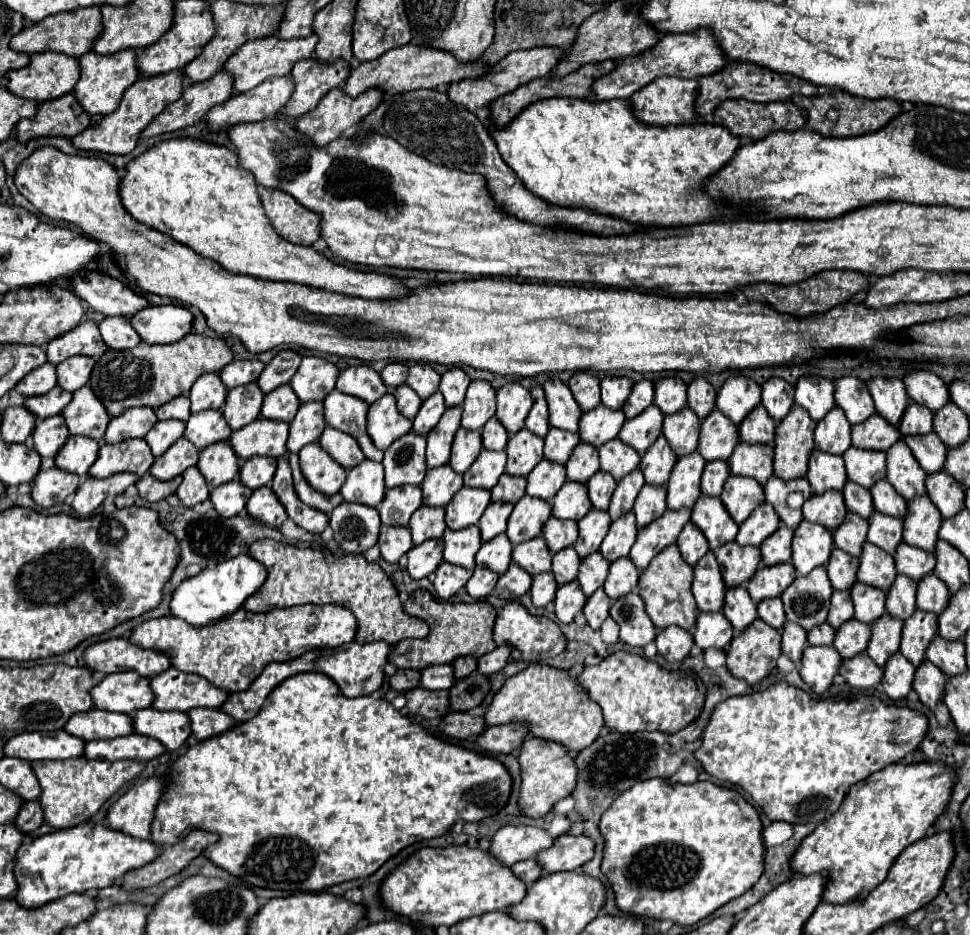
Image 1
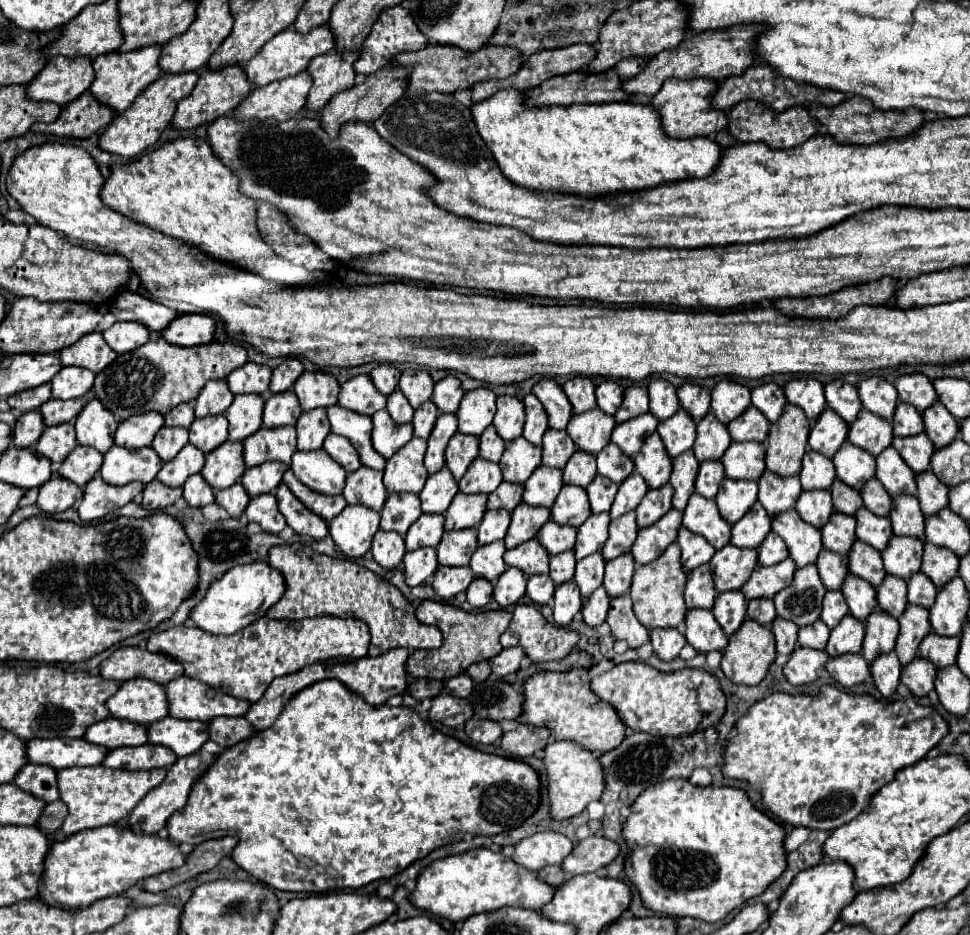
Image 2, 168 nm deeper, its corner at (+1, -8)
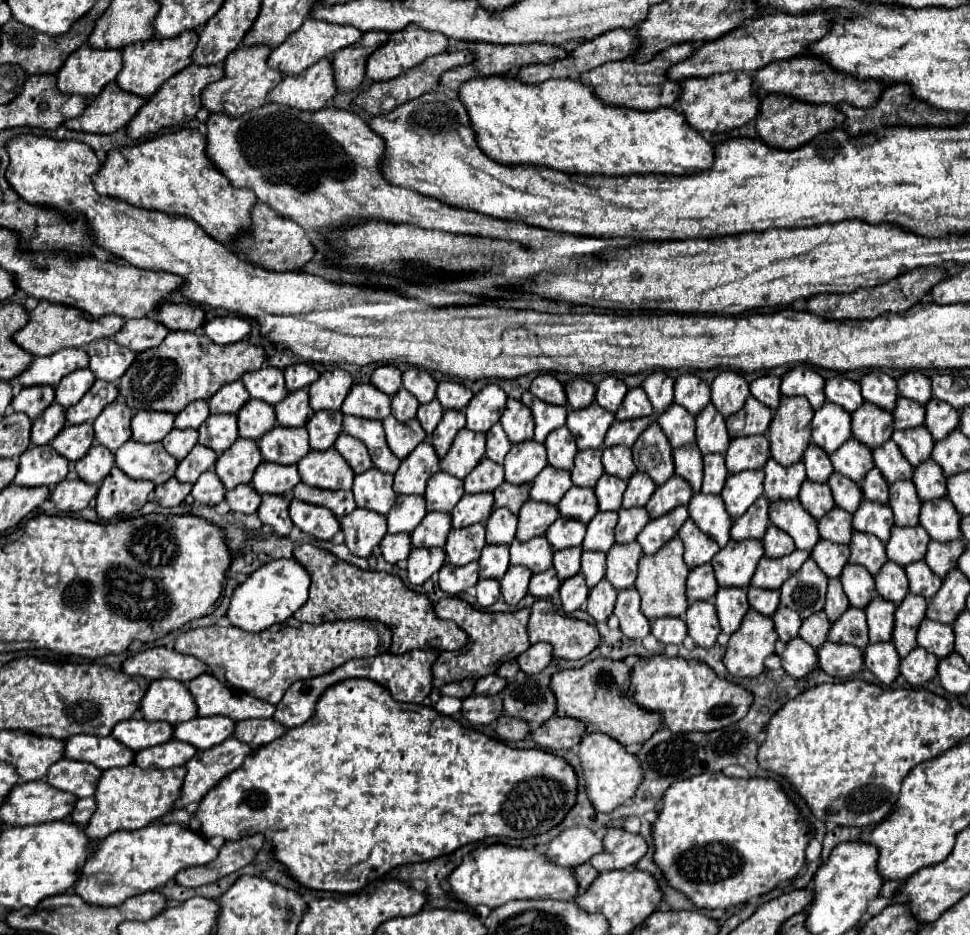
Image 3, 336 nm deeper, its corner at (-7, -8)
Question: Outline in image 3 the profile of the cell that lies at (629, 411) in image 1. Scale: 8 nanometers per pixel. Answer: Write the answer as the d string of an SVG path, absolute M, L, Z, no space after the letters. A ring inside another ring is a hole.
M641 387L629 389L619 411L615 413L617 421L625 421L630 419L637 419L637 417L649 417L653 413L653 407L645 395L645 391Z

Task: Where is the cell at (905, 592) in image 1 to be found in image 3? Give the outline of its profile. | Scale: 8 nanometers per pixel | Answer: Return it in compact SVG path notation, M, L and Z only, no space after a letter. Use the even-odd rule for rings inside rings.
M887 561L885 567L875 575L875 591L883 599L899 605L903 601L903 597L909 593L905 569L893 561Z

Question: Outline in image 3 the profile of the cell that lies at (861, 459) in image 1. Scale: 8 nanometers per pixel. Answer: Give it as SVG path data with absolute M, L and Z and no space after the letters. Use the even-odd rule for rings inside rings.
M847 439L835 453L829 455L833 469L845 477L849 477L855 483L861 483L865 473L873 467L871 449L865 447L857 439Z

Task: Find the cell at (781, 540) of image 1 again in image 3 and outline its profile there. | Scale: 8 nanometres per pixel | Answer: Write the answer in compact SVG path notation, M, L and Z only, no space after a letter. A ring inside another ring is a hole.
M769 525L763 537L763 549L765 549L765 557L783 557L795 551L795 543L785 531Z

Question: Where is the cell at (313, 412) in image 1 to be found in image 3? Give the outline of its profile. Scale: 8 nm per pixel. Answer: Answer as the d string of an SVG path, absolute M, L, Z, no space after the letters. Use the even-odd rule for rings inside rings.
M317 411L311 421L305 425L311 439L311 449L323 451L333 447L335 439L341 433L343 413L341 411Z

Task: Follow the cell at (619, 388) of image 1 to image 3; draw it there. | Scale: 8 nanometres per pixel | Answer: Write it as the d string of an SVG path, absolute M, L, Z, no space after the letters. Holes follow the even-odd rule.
M607 375L607 377L597 385L595 401L597 401L603 409L615 413L615 411L619 409L619 405L623 403L625 393L627 393L625 383L623 383L619 377L615 377L615 375Z

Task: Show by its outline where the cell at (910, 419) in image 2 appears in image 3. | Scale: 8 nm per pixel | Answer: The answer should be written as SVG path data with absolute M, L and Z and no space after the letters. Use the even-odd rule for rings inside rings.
M899 397L893 409L893 425L895 429L909 429L909 427L919 427L925 423L925 411L923 405L917 401Z

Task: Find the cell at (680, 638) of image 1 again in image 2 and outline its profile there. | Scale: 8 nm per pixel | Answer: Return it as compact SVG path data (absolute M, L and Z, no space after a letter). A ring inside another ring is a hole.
M655 629L651 631L651 645L659 659L673 661L679 657L679 651L687 645L687 641L677 629Z

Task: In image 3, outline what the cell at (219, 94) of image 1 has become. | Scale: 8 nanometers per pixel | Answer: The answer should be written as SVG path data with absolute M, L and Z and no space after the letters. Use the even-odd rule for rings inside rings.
M253 45L253 47L239 47L225 59L225 79L211 83L205 87L201 99L203 107L211 113L227 113L229 117L239 117L251 109L257 109L267 103L269 91L281 83L283 73L267 65L271 47L269 45Z

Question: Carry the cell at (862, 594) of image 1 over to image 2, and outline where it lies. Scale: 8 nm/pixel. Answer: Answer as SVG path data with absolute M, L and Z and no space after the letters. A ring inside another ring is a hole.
M847 575L841 593L845 595L849 613L853 613L855 619L859 619L859 621L865 621L867 615L871 615L871 611L875 611L875 607L877 607L875 589L869 587L869 583L865 579L859 579L855 575Z

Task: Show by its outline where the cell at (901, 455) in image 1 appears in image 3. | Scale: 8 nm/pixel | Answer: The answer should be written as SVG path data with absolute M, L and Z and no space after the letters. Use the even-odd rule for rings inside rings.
M889 439L881 447L873 449L873 463L883 473L887 483L895 483L901 479L911 479L913 467L901 455L899 447Z

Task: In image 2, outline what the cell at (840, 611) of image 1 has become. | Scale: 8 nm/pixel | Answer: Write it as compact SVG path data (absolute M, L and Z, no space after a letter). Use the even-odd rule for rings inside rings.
M827 591L825 595L825 601L823 601L823 613L821 613L821 621L833 629L837 627L837 623L843 619L843 615L847 615L849 609L847 609L847 603L843 599L843 593L841 591Z

